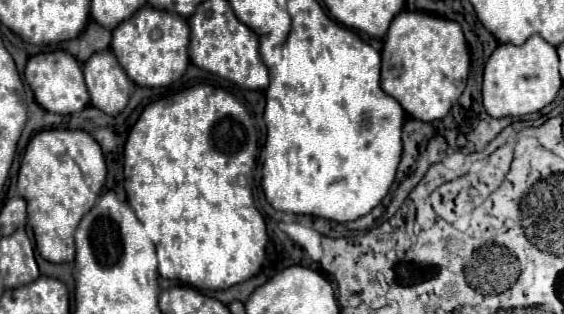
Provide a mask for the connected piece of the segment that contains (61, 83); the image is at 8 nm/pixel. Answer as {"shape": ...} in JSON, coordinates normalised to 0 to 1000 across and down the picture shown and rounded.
{"shape":[[[92,162],[92,169],[71,169],[59,175],[50,191],[43,245],[60,290],[60,309],[67,334],[89,360],[103,366],[124,366],[138,360],[149,341],[156,341],[160,309],[156,283],[149,271],[149,239],[145,239],[145,207],[138,188],[131,188],[117,162]]]}

